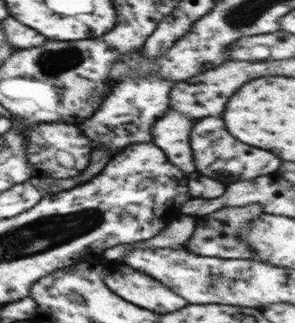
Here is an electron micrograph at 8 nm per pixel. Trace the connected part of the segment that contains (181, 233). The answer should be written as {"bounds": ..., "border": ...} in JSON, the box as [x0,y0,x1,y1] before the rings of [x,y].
{"bounds":[142,214,196,249],"border":[[[180,214],[177,218],[172,219],[157,236],[142,241],[142,244],[144,246],[152,246],[153,248],[175,249],[178,244],[184,244],[186,240],[191,238],[196,223],[196,218]]]}

